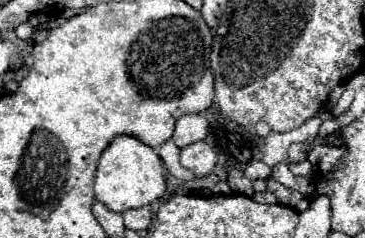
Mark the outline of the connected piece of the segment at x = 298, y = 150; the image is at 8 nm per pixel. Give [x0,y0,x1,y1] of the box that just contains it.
[289,143,309,161]

